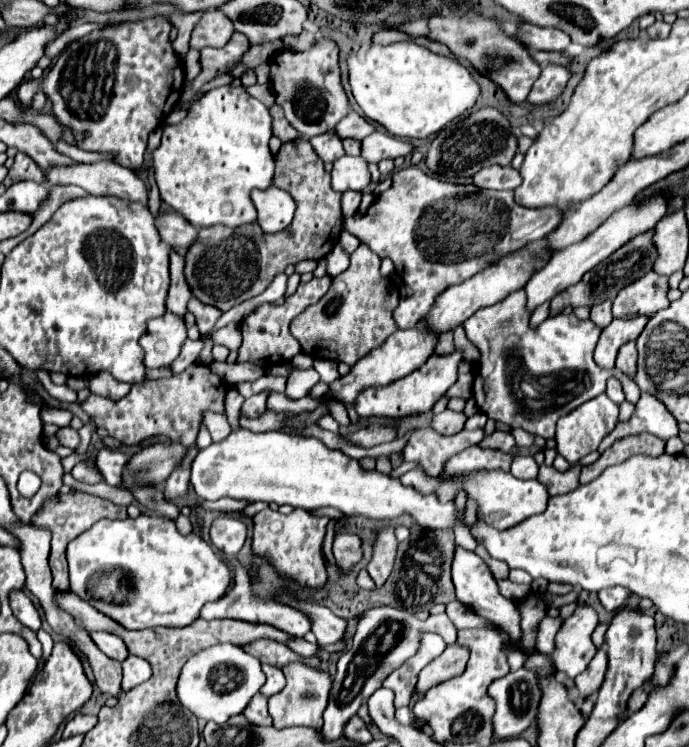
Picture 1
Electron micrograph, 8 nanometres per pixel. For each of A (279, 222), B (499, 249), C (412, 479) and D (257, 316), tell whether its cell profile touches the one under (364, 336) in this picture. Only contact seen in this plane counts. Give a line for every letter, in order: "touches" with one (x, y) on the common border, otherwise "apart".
A: apart
B: touches (371, 250)
C: apart
D: touches (303, 311)

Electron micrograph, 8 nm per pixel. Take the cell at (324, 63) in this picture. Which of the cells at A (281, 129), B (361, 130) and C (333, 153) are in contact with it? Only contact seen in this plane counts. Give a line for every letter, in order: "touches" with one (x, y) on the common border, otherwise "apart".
A: touches (287, 119)
B: touches (340, 119)
C: touches (319, 134)

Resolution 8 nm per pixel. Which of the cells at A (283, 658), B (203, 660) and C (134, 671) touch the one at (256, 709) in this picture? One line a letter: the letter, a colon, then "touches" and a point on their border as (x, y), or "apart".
A: apart
B: touches (249, 702)
C: apart

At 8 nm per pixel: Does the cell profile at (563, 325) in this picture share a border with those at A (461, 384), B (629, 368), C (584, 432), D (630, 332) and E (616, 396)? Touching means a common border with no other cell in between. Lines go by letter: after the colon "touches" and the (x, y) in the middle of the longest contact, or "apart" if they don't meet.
A: touches (472, 380)
B: touches (624, 373)
C: touches (574, 409)
D: touches (594, 357)
E: touches (620, 383)

